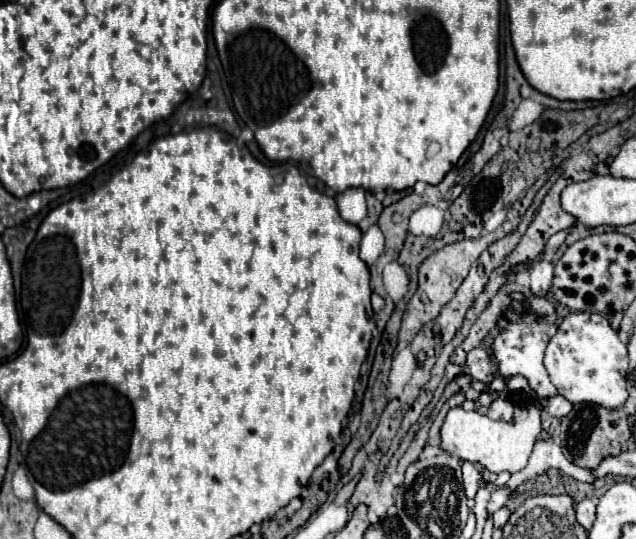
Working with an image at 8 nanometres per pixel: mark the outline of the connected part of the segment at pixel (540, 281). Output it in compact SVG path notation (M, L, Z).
M537 261L531 267L531 291L533 295L545 297L553 281L553 265L549 261Z

